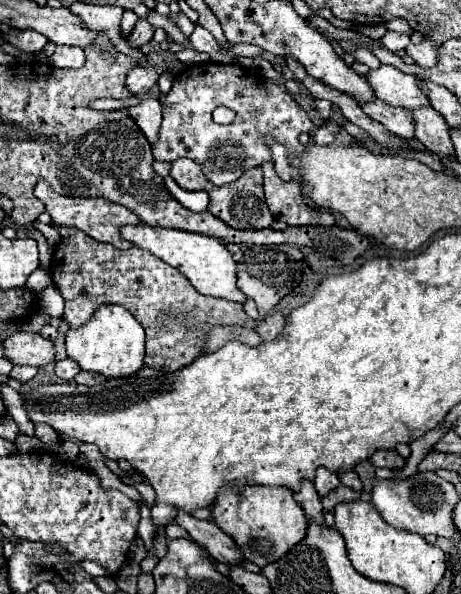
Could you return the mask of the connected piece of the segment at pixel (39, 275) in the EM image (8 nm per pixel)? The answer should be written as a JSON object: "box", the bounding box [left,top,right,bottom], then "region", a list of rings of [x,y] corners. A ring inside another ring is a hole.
{"box":[26,267,52,293],"region":[[[38,267],[30,277],[28,277],[28,281],[26,281],[26,287],[30,289],[30,291],[34,291],[34,293],[40,293],[44,287],[48,287],[48,285],[52,285],[52,279],[50,279],[50,275],[46,273],[46,269],[42,269],[42,267]]]}

